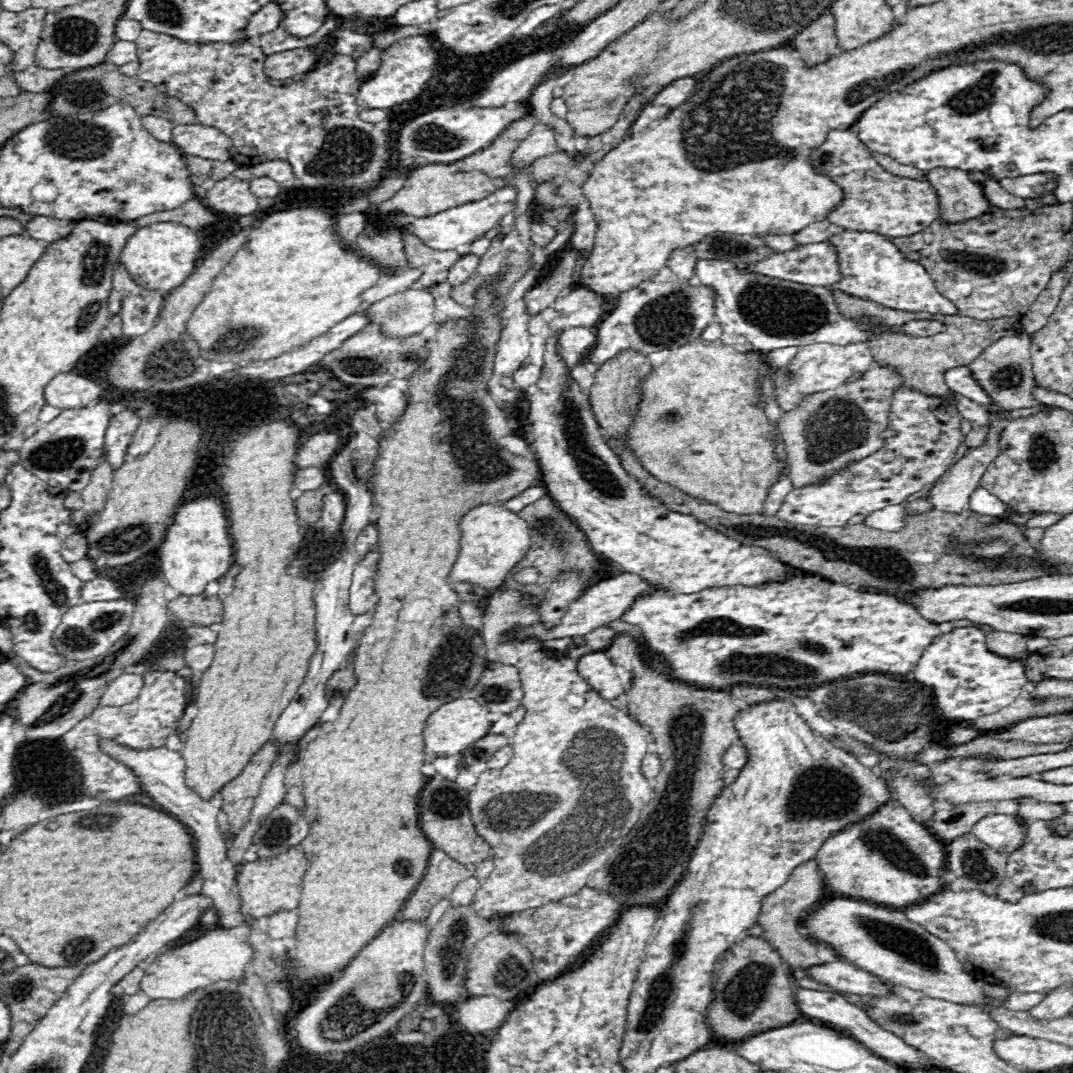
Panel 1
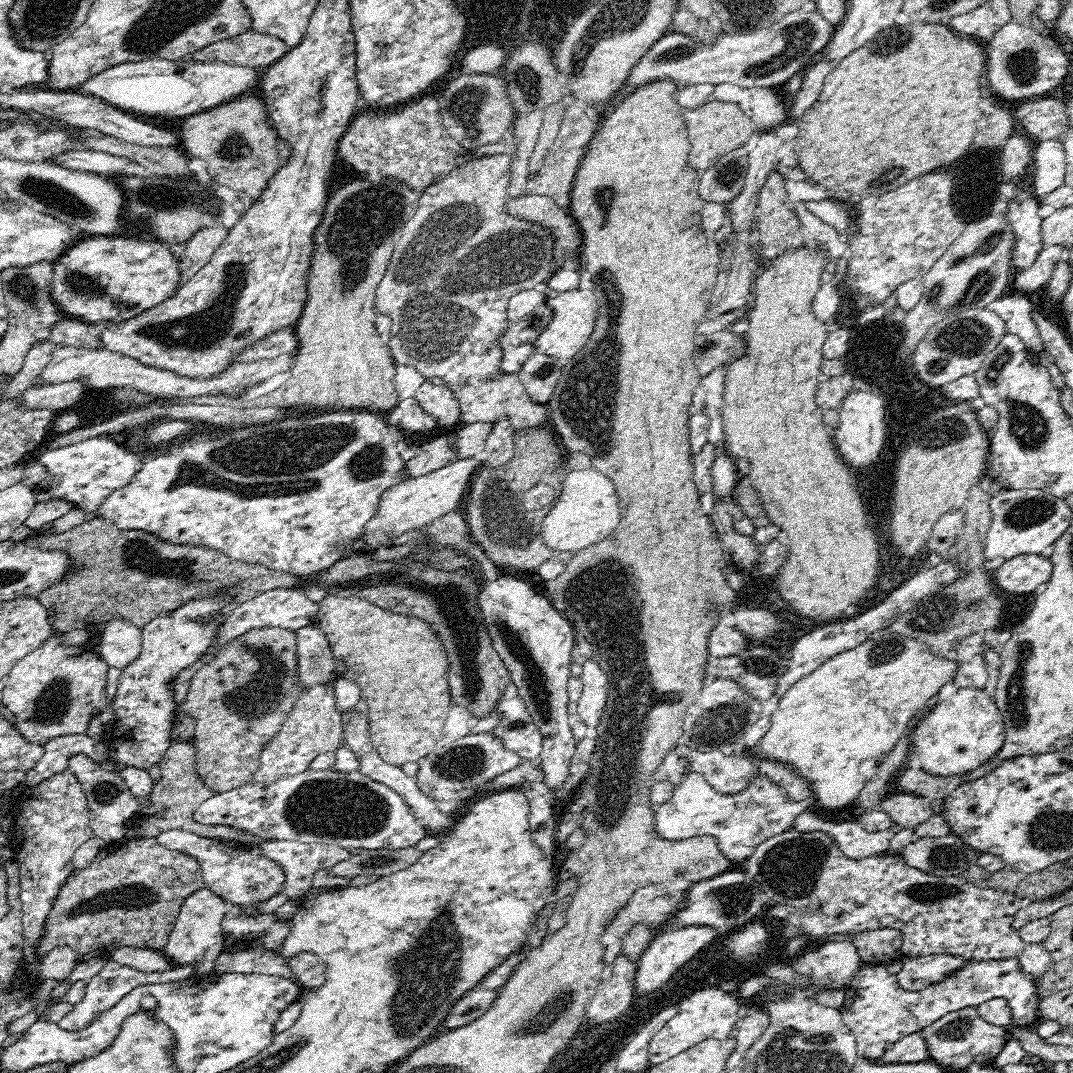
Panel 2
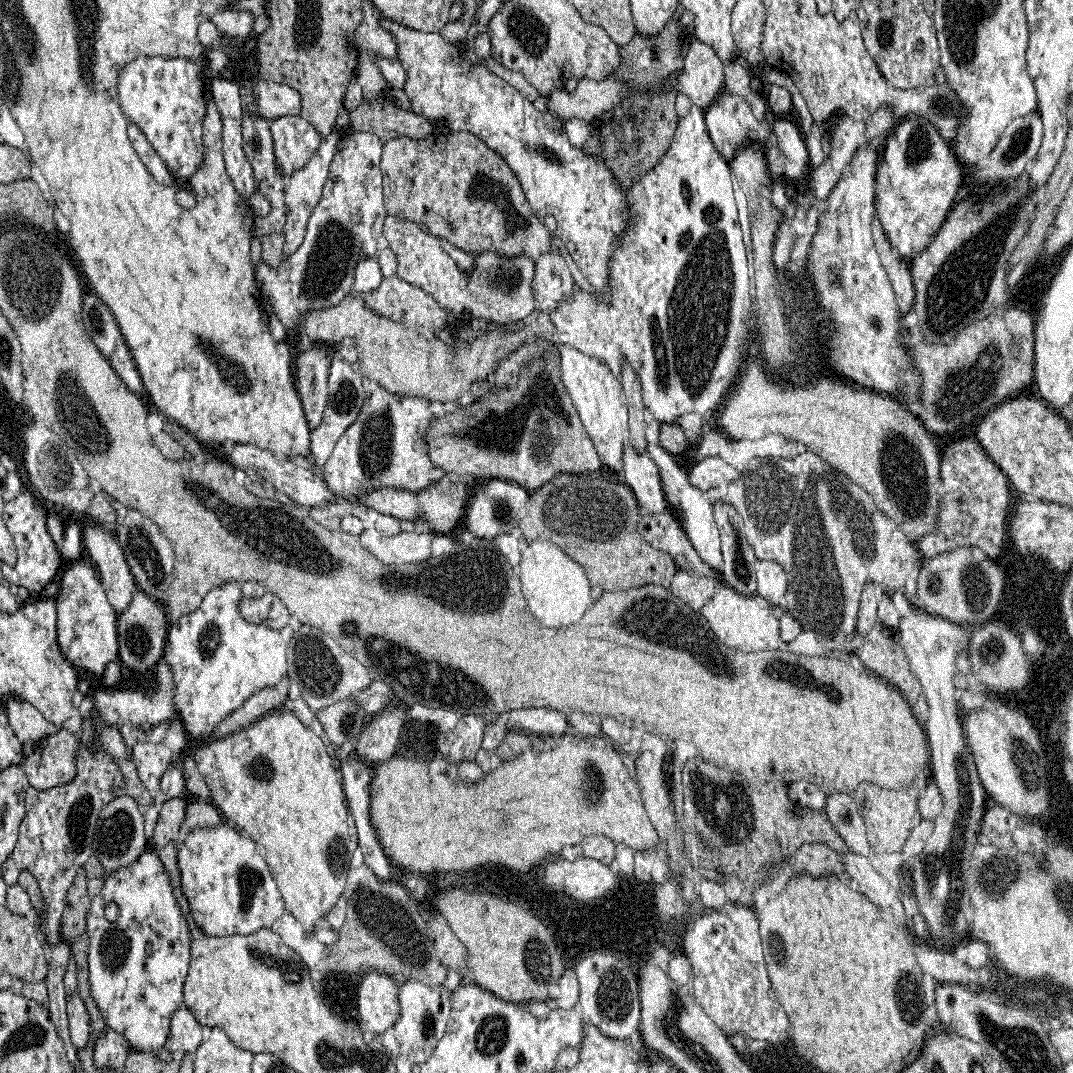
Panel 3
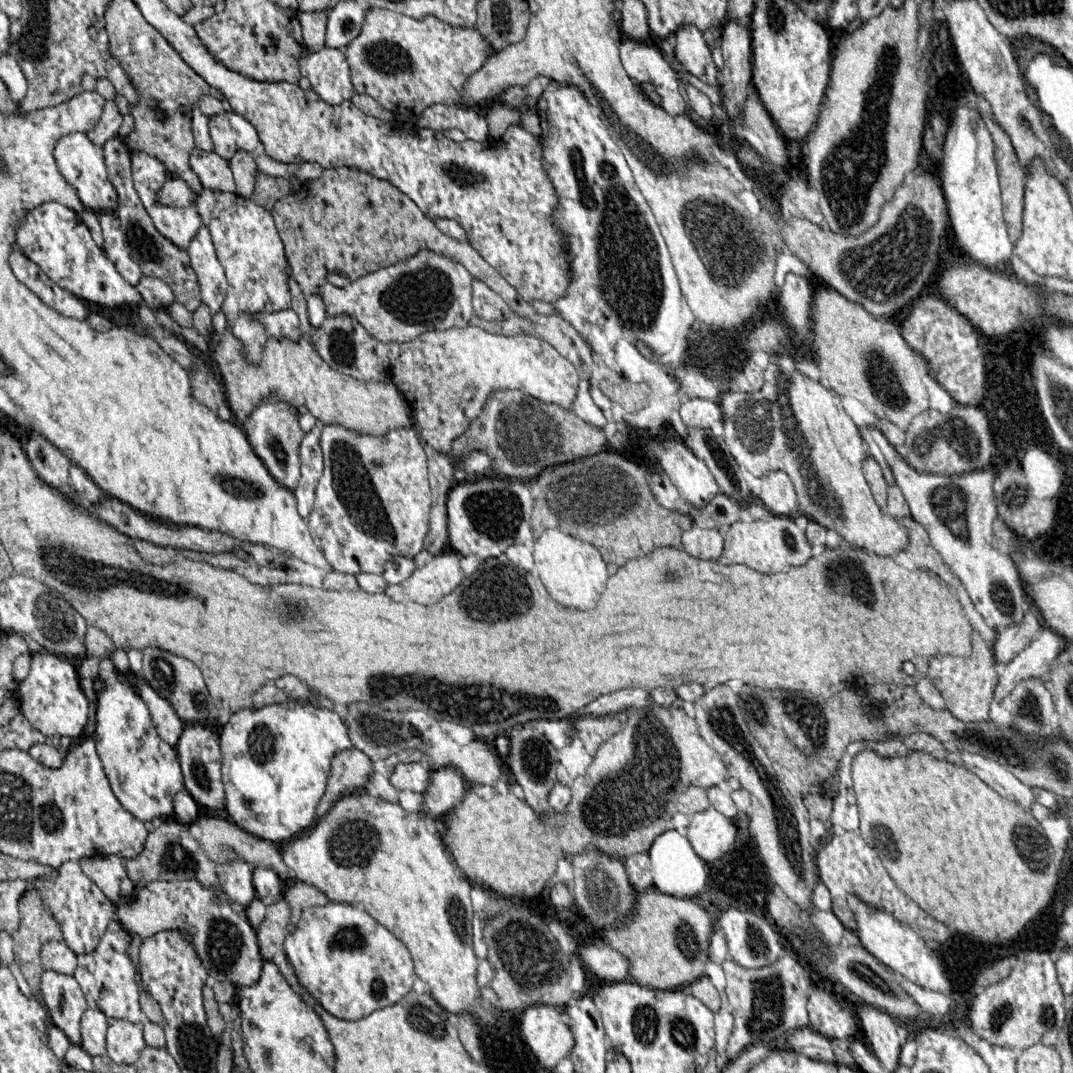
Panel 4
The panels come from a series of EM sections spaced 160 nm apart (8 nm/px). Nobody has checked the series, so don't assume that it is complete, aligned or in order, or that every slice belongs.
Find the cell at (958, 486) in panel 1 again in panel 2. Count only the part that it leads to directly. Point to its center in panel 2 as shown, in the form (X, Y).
(119, 642)

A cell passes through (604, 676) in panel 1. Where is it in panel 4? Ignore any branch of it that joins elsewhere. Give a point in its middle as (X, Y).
(699, 412)

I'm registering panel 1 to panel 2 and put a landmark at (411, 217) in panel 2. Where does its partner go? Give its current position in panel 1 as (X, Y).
(594, 875)

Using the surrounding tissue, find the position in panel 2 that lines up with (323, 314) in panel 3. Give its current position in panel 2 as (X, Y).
(381, 803)

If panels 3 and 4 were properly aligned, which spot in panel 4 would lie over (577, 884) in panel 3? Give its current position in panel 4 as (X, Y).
(685, 853)

